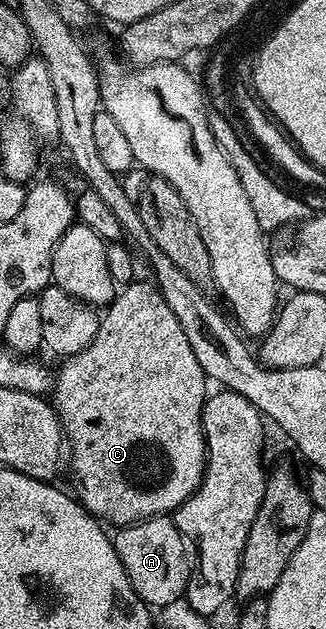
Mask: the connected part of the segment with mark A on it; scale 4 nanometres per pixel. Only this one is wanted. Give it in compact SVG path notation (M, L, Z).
M157 515L153 519L133 523L130 527L118 527L111 538L135 593L139 593L141 600L150 608L166 607L171 605L171 601L184 596L185 587L189 584L191 555L187 550L187 540L179 533L169 515Z

